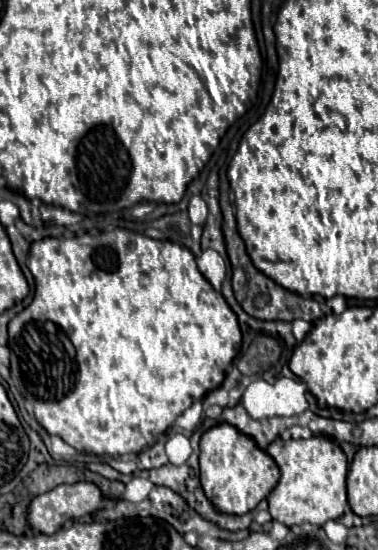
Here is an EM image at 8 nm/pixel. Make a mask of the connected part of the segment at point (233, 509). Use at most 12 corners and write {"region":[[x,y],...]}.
{"region":[[221,422],[199,442],[201,486],[245,514],[279,482],[277,462]]}

